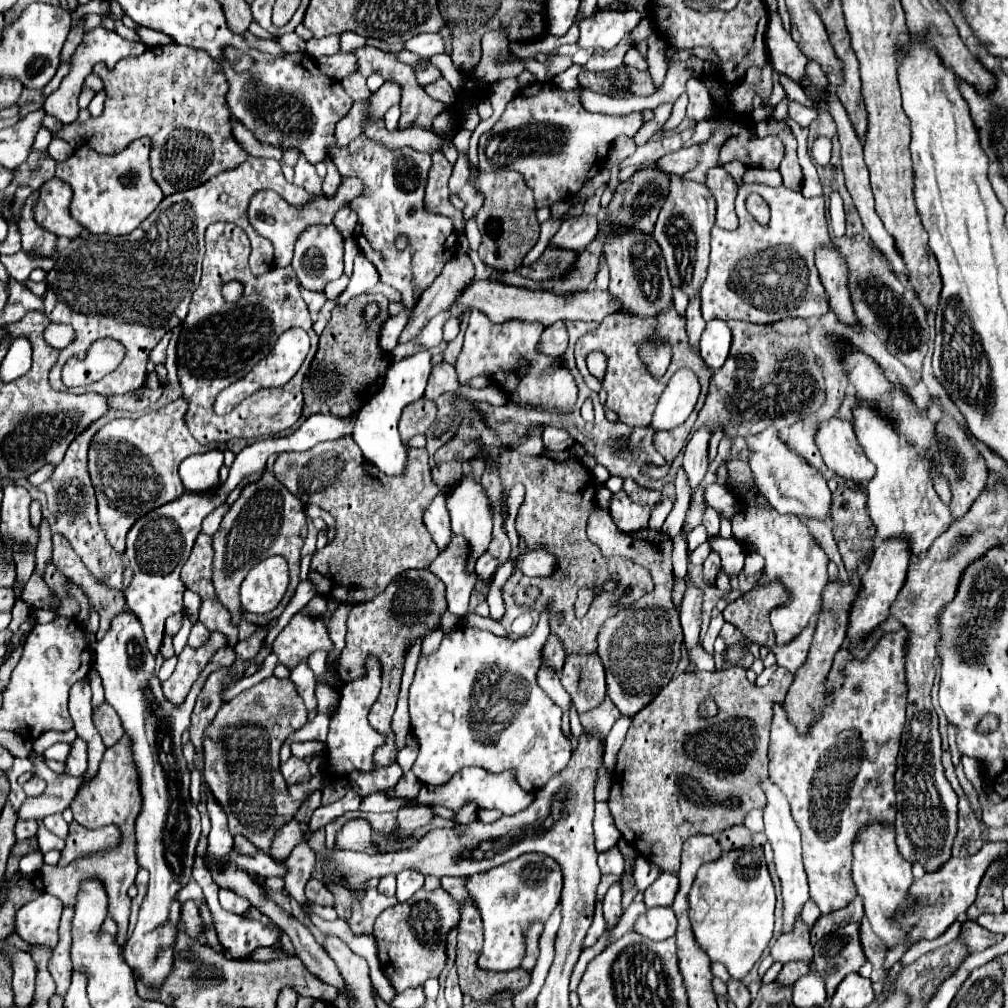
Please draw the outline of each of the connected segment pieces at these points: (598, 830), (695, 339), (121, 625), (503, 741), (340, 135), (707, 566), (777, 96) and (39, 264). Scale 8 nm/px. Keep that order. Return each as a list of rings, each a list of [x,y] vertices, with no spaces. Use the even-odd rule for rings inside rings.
[[[607,801],[595,803],[593,827],[595,827],[595,847],[597,847],[597,851],[605,851],[605,849],[617,845],[617,839],[621,837],[621,833],[617,831],[617,827],[613,823]]]
[[[693,299],[687,307],[687,335],[689,335],[689,345],[693,351],[699,353],[699,339],[705,329],[705,319],[701,317],[699,311],[699,299]]]
[[[125,609],[125,611],[123,611],[123,613],[121,613],[121,615],[119,615],[119,617],[117,617],[117,619],[113,619],[113,623],[111,623],[111,629],[109,629],[109,631],[107,631],[107,635],[105,635],[105,637],[103,637],[103,639],[101,639],[101,641],[99,641],[99,643],[93,643],[93,645],[91,645],[91,651],[93,651],[93,653],[95,653],[95,659],[93,659],[93,667],[95,667],[95,669],[97,669],[97,671],[99,671],[99,675],[101,675],[101,679],[103,679],[103,689],[105,689],[105,701],[107,701],[107,703],[109,703],[109,705],[111,705],[111,707],[113,707],[113,709],[115,709],[115,711],[117,711],[117,715],[119,715],[119,717],[121,717],[121,723],[123,723],[123,729],[125,729],[125,735],[127,735],[127,737],[129,737],[129,741],[131,741],[131,753],[133,753],[133,763],[135,763],[135,771],[137,771],[137,781],[139,781],[139,791],[141,791],[141,799],[143,799],[143,803],[141,803],[141,813],[139,813],[139,817],[137,817],[137,823],[135,823],[135,831],[137,831],[137,851],[135,851],[135,853],[137,853],[137,863],[139,863],[139,867],[141,867],[141,869],[147,869],[147,871],[149,871],[149,885],[147,885],[147,895],[145,895],[145,899],[143,899],[143,903],[141,903],[141,909],[139,909],[139,921],[137,921],[137,927],[135,927],[135,931],[133,931],[133,935],[131,935],[131,937],[129,937],[129,939],[127,939],[127,942],[126,942],[126,943],[125,943],[125,947],[123,947],[123,957],[125,957],[125,961],[127,961],[127,965],[129,965],[129,969],[131,969],[131,973],[133,973],[133,977],[135,977],[135,979],[137,979],[137,981],[141,981],[141,983],[143,983],[143,985],[145,985],[145,987],[149,987],[149,989],[161,989],[161,987],[163,987],[163,985],[165,985],[165,981],[167,981],[167,977],[169,977],[169,975],[171,975],[171,971],[173,971],[173,967],[175,967],[175,941],[177,941],[177,933],[179,933],[179,931],[177,931],[177,925],[179,925],[179,921],[181,921],[181,903],[179,903],[179,899],[177,899],[177,893],[179,893],[179,891],[181,891],[181,889],[183,889],[183,887],[185,887],[185,883],[189,883],[189,881],[191,881],[191,867],[193,867],[193,859],[195,859],[195,847],[197,847],[197,841],[199,841],[199,835],[201,835],[201,821],[199,821],[199,811],[197,811],[197,807],[195,807],[195,803],[193,803],[193,801],[191,801],[191,795],[189,795],[189,785],[191,785],[191,769],[189,769],[189,763],[187,763],[187,761],[185,761],[185,755],[183,755],[183,751],[181,751],[181,733],[183,733],[183,731],[185,731],[185,729],[187,729],[187,727],[189,727],[189,717],[191,717],[191,711],[193,711],[193,705],[195,705],[195,701],[197,701],[197,697],[199,697],[199,693],[193,693],[193,695],[191,695],[191,693],[189,693],[189,697],[187,697],[187,699],[185,699],[185,701],[183,701],[183,703],[181,703],[181,705],[175,705],[175,703],[169,703],[169,699],[165,699],[165,695],[163,695],[163,691],[161,691],[161,681],[159,681],[159,677],[157,677],[157,675],[155,675],[155,665],[157,665],[157,659],[155,659],[155,655],[153,655],[153,653],[151,653],[151,651],[149,651],[149,647],[147,647],[147,641],[145,641],[145,635],[143,635],[143,629],[141,629],[141,625],[139,625],[139,623],[137,623],[137,617],[135,617],[135,615],[133,615],[133,613],[131,613],[131,611],[127,611],[127,609]],[[167,703],[169,703],[169,705],[171,705],[171,707],[173,707],[173,709],[177,709],[177,707],[179,707],[179,713],[177,713],[177,711],[175,711],[175,713],[173,713],[173,717],[179,717],[179,721],[181,721],[181,723],[167,723]]]
[[[541,613],[535,631],[527,637],[505,639],[477,627],[457,627],[443,637],[433,655],[419,657],[415,679],[409,689],[411,729],[419,741],[419,755],[411,771],[419,781],[441,785],[461,767],[477,765],[493,773],[515,769],[517,783],[521,783],[525,791],[535,793],[569,765],[571,743],[561,733],[561,709],[537,685],[537,671],[547,637],[549,617],[547,613]]]
[[[385,81],[375,93],[363,101],[355,101],[351,111],[337,123],[335,141],[339,147],[347,147],[355,137],[363,135],[369,121],[383,119],[385,111],[401,101],[401,85]]]
[[[711,553],[707,557],[707,561],[703,563],[703,575],[705,575],[705,581],[713,583],[715,581],[715,575],[721,571],[721,561],[717,559],[717,553]]]
[[[773,72],[773,93],[768,101],[763,103],[764,106],[776,106],[781,102],[785,97],[785,90],[778,80],[778,75]]]
[[[19,251],[15,255],[1,255],[1,263],[7,267],[9,275],[17,281],[27,281],[33,269],[51,271],[55,267],[55,253],[51,257],[39,257],[35,253]]]

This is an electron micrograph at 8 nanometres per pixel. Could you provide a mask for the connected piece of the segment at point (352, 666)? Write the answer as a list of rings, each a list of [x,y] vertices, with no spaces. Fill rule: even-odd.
[[[409,569],[403,575],[393,577],[385,591],[381,591],[369,603],[353,605],[349,619],[347,619],[347,645],[341,653],[341,667],[349,671],[349,679],[361,679],[365,675],[365,661],[369,657],[377,657],[383,671],[383,687],[377,701],[371,705],[369,723],[375,731],[385,737],[385,743],[377,747],[373,765],[375,769],[389,767],[397,761],[397,747],[395,747],[395,731],[391,729],[391,719],[397,705],[399,683],[403,673],[403,663],[407,655],[407,647],[417,641],[425,639],[431,631],[441,625],[441,613],[447,609],[445,597],[445,583],[433,575],[429,569]]]

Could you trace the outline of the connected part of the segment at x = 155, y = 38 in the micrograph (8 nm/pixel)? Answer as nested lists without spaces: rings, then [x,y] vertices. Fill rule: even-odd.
[[[141,27],[141,29],[137,31],[137,35],[139,35],[149,47],[153,47],[153,45],[163,45],[163,43],[175,43],[169,35],[159,33],[159,31],[153,31],[153,29],[147,29],[147,27]]]

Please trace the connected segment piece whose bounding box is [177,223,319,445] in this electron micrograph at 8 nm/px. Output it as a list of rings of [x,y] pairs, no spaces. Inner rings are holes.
[[[213,223],[207,227],[205,249],[207,251],[203,259],[203,277],[199,287],[195,289],[189,313],[181,323],[181,335],[177,341],[177,375],[183,389],[183,397],[189,405],[185,413],[185,423],[191,435],[201,445],[209,445],[213,441],[227,443],[233,437],[253,439],[261,435],[279,433],[297,423],[301,417],[301,383],[317,351],[319,339],[313,331],[309,309],[299,293],[297,275],[291,267],[273,267],[263,277],[253,277],[253,273],[249,271],[249,239],[239,227],[229,223]],[[231,279],[237,279],[245,285],[245,293],[237,303],[227,303],[221,297],[223,283]],[[289,327],[305,329],[311,337],[311,349],[307,355],[307,363],[301,365],[301,369],[287,383],[287,387],[281,387],[281,417],[249,417],[251,413],[243,413],[243,417],[217,417],[213,413],[215,395],[229,383],[241,379],[249,369],[253,369],[253,365],[271,351],[277,337]]]

